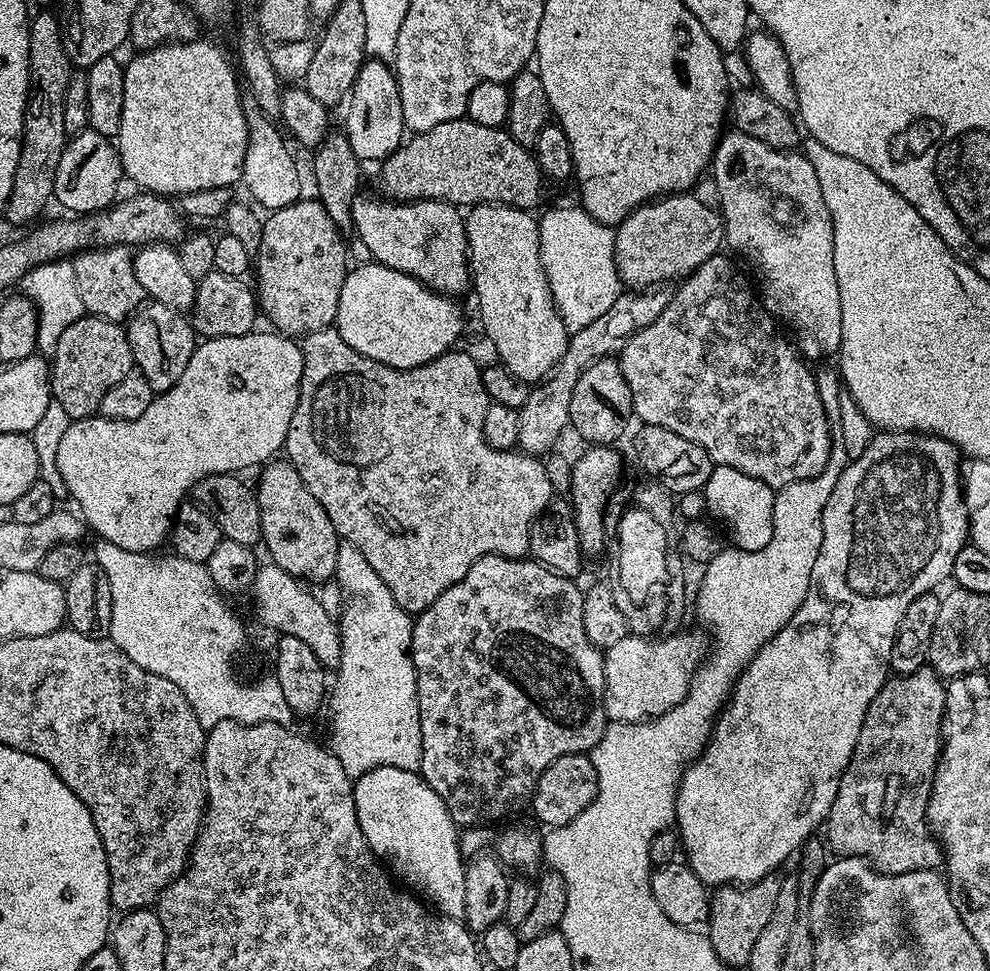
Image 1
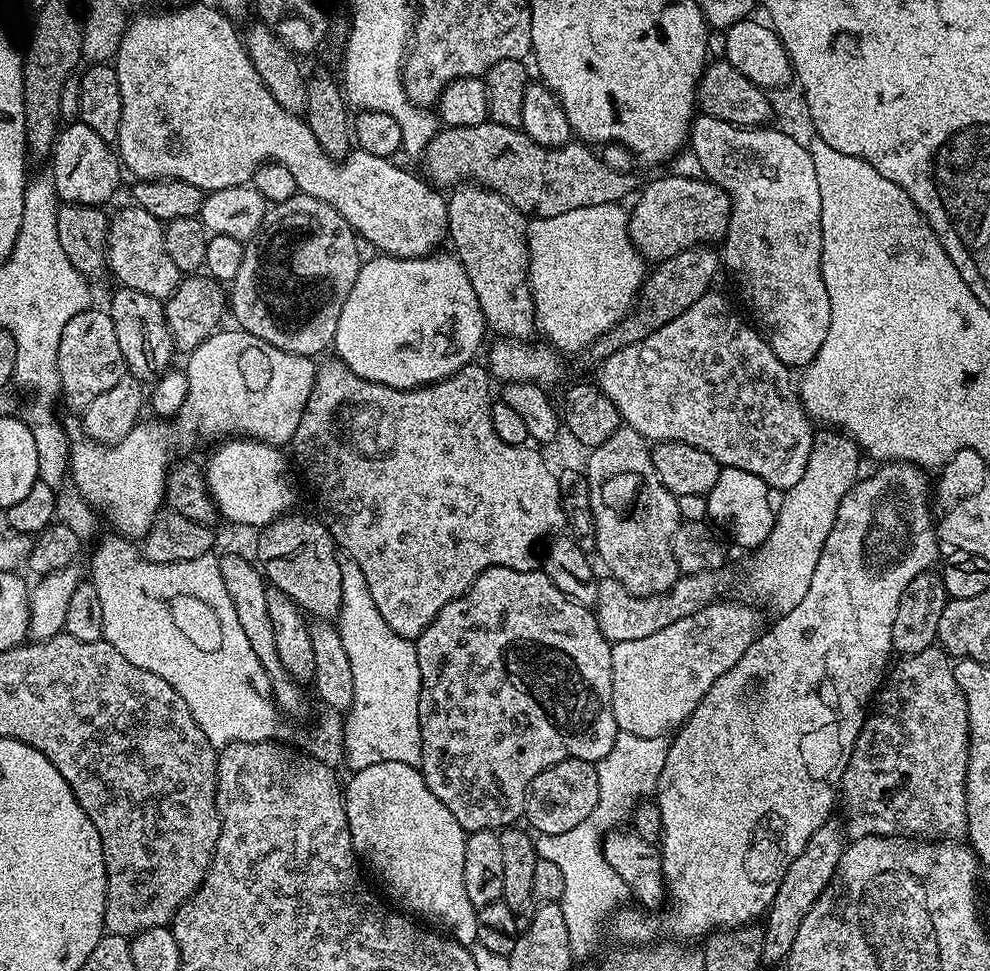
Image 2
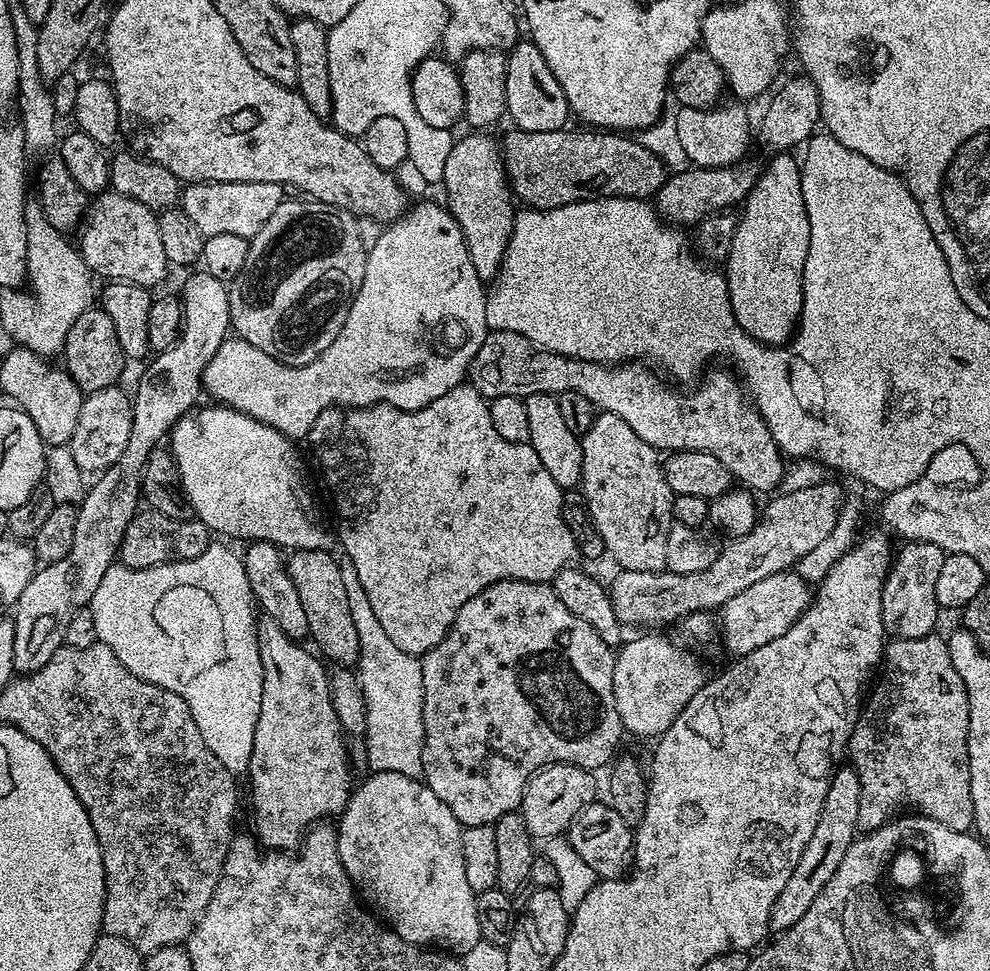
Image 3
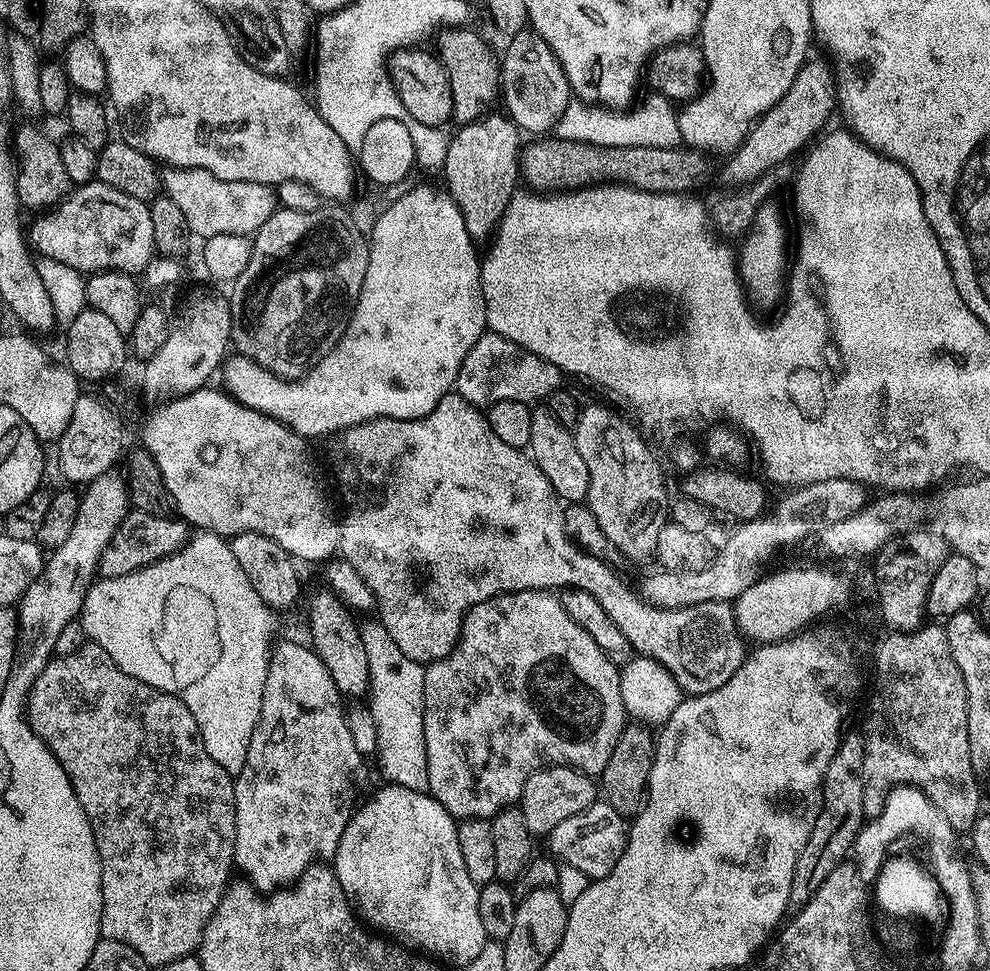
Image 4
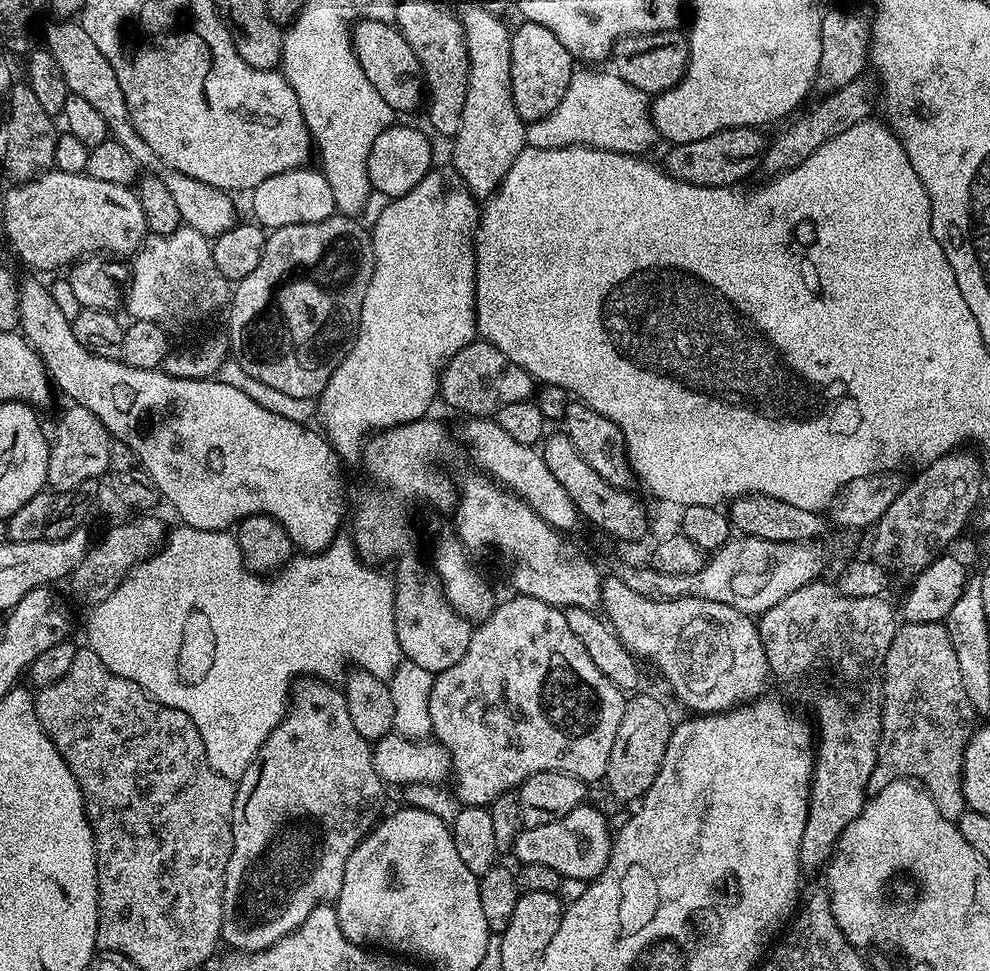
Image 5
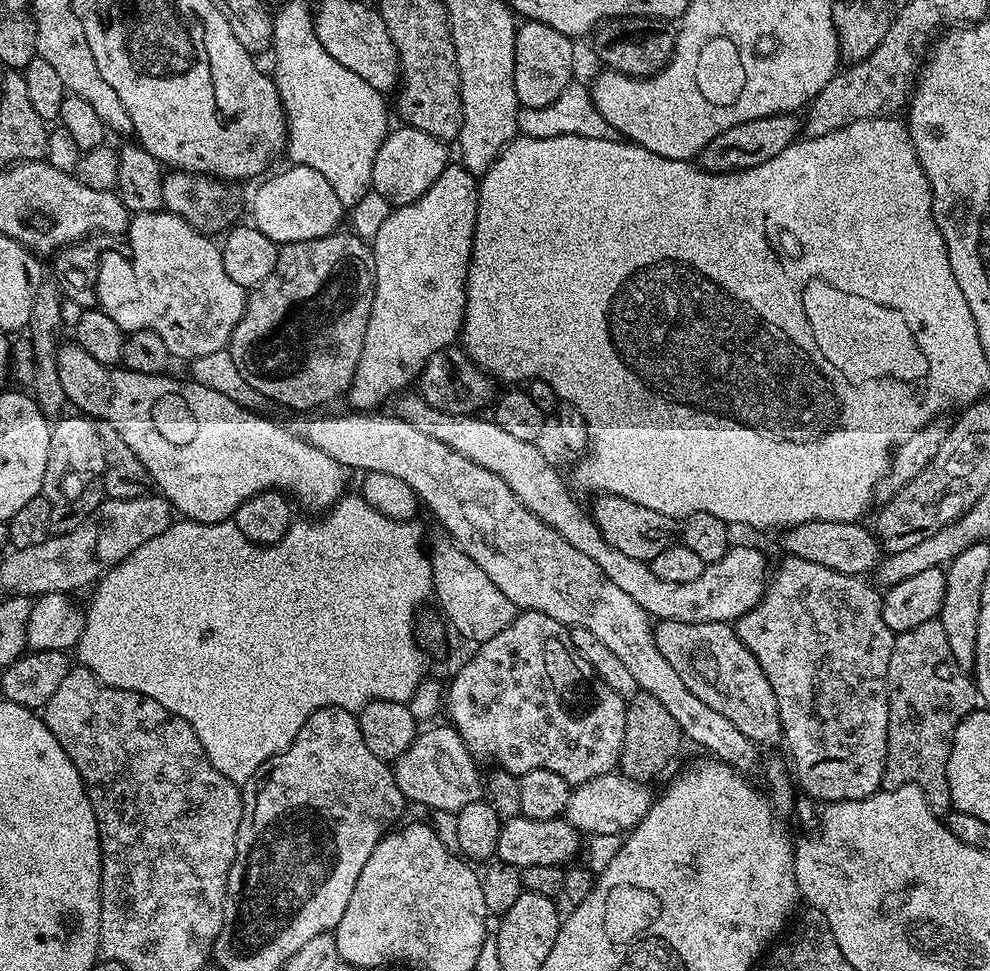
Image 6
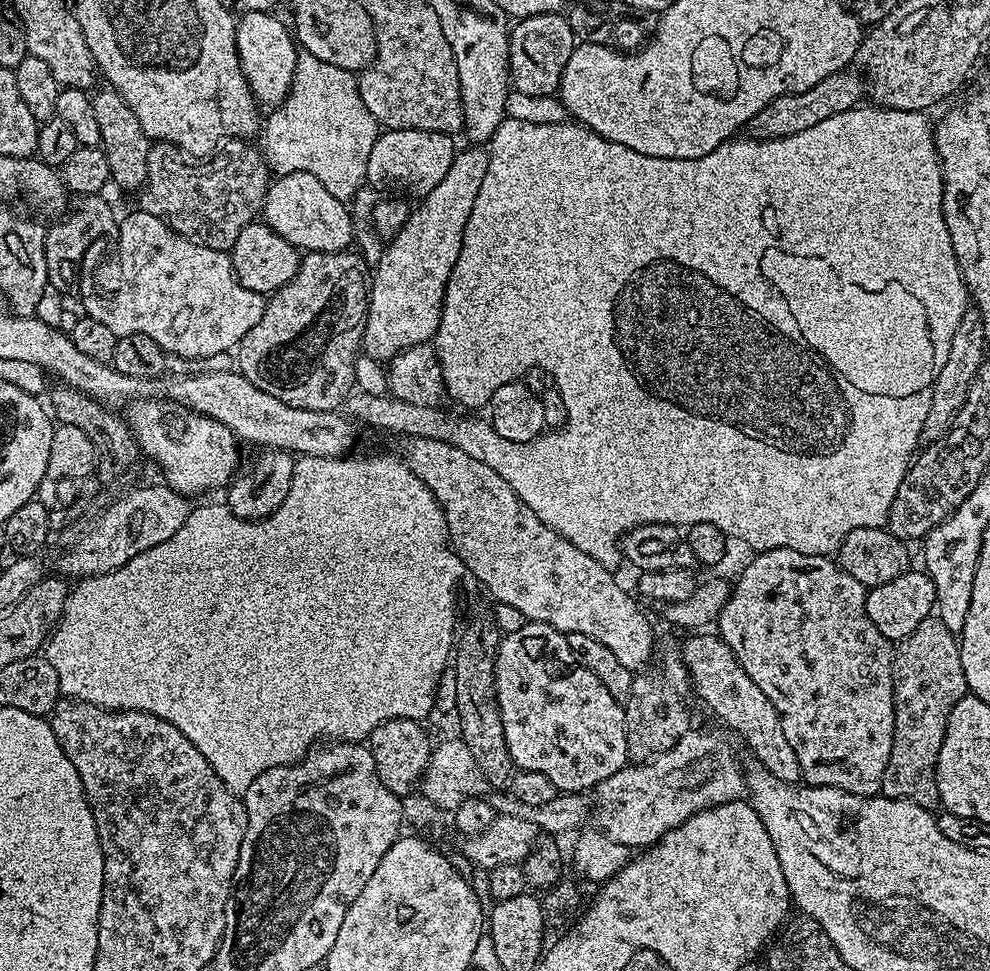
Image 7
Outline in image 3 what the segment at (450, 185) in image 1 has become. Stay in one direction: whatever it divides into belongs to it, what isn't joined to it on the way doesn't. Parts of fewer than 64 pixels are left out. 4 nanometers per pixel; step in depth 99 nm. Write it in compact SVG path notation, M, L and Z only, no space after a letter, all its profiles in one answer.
M511 130L502 139L504 170L512 186L513 197L528 208L561 208L574 202L600 200L617 196L631 200L648 200L655 197L666 179L666 167L639 139L611 130L580 130L584 132L521 132Z

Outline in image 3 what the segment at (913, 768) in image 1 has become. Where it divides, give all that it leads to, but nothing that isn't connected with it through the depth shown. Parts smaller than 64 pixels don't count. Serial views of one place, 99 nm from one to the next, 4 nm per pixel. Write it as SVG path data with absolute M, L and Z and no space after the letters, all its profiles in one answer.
M940 634L926 638L889 639L878 680L879 676L880 685L871 689L846 749L847 759L852 759L849 760L851 767L855 768L862 786L858 802L859 831L873 832L881 828L903 809L900 808L903 804L909 804L912 807L909 809L950 826L950 830L969 831L974 825L968 753L970 706L966 686L962 686L962 678L958 678L958 670L954 670L954 662L950 662L947 639Z

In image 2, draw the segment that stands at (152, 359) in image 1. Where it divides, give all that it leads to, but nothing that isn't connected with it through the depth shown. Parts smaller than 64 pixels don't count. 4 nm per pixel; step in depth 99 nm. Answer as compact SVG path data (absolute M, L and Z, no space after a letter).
M120 286L115 290L110 315L125 369L141 382L155 382L173 367L174 349L166 326L164 305L150 294L142 294L133 288Z

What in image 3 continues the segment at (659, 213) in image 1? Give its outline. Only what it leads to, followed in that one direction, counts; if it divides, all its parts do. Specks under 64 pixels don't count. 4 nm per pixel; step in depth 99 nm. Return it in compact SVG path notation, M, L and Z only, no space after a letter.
M745 158L739 164L731 164L729 168L702 168L688 166L682 172L669 175L664 185L654 197L654 207L667 223L673 226L696 226L700 221L716 213L735 209L743 205L752 193L752 186L762 179L762 168Z

